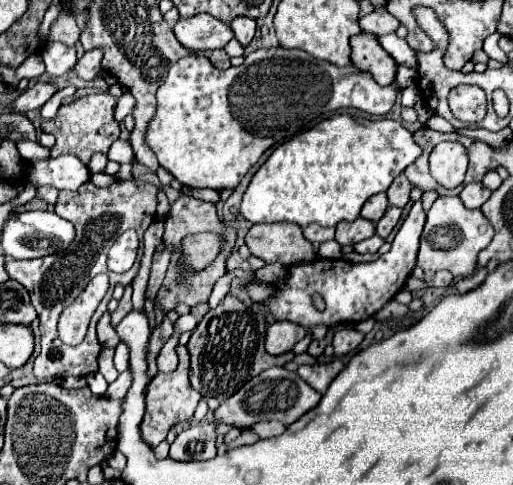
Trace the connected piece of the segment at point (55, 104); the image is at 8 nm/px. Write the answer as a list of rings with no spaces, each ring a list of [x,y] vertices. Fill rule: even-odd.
[[[68,86],[60,91],[58,91],[44,106],[42,106],[42,118],[54,118],[54,114],[58,112],[60,104],[62,104],[62,99],[65,96],[73,96],[76,92],[74,86]]]

